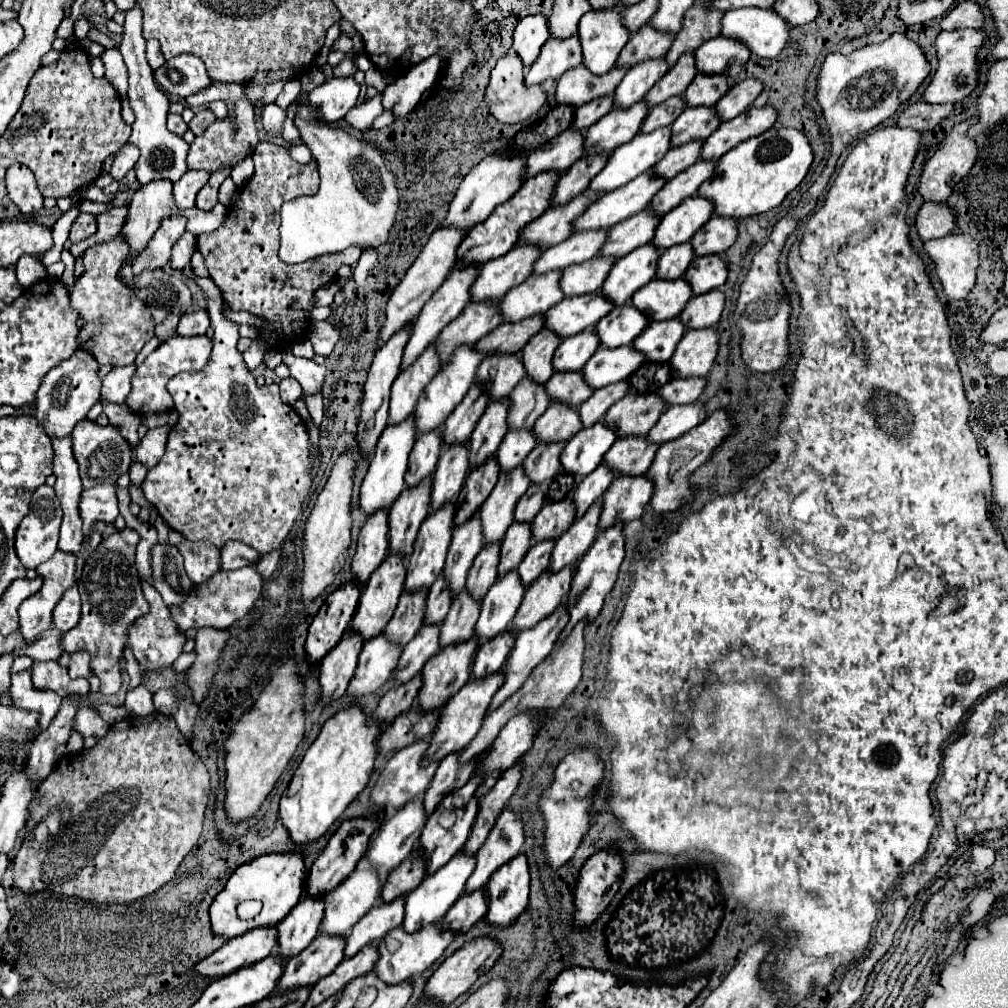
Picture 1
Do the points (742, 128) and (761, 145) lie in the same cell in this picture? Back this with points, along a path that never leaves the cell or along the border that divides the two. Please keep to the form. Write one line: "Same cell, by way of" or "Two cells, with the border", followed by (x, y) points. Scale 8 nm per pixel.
Two cells, with the border (716, 161), (726, 152), (738, 146), (738, 144), (750, 138), (760, 136), (760, 134), (774, 127)

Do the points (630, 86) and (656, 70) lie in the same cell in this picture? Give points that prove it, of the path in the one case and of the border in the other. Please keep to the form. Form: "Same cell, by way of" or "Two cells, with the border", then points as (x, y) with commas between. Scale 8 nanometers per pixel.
Same cell, by way of (645, 67)

